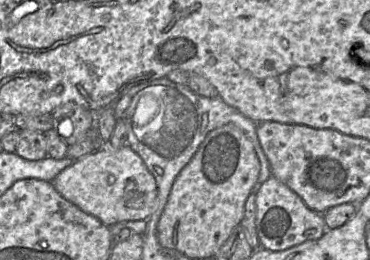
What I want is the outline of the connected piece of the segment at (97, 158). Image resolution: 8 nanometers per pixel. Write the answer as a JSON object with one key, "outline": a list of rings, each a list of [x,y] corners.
{"outline":[[[110,145],[100,147],[62,170],[52,184],[63,198],[107,226],[147,220],[157,205],[155,177],[129,145],[119,149],[112,149]]]}

